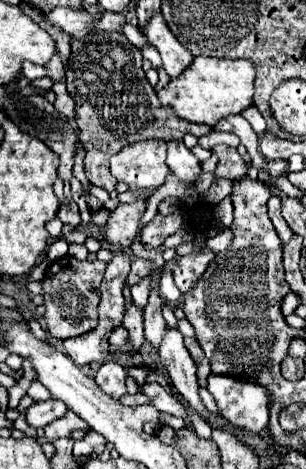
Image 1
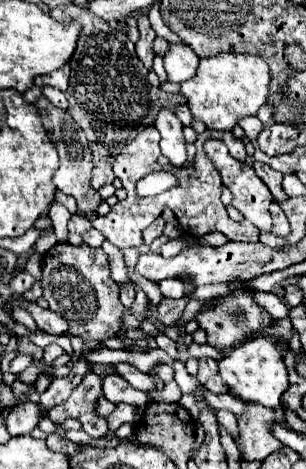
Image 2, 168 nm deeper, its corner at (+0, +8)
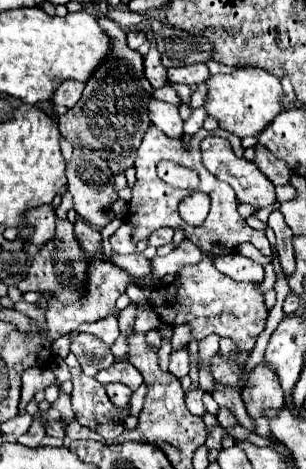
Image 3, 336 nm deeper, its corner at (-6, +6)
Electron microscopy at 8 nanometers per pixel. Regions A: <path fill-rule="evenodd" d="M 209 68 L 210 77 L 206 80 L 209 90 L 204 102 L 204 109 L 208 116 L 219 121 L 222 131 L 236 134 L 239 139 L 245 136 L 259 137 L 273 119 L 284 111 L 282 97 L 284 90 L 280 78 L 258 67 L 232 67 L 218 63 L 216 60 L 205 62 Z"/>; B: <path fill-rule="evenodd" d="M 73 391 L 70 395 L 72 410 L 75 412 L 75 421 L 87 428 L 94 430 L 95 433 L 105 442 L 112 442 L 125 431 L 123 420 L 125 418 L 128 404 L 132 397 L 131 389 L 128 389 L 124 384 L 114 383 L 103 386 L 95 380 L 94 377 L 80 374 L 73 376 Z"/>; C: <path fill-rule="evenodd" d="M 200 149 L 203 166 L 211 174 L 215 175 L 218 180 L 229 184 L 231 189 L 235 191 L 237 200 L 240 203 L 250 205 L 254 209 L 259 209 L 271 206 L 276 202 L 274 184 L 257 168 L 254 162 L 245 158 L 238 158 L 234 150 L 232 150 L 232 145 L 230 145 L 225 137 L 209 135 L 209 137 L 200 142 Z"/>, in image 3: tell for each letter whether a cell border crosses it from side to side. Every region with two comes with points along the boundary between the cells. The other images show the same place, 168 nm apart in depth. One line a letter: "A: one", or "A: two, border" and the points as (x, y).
A: two, border (237, 67), (231, 73), (219, 72), (210, 75)
B: two, border (104, 386), (108, 399), (124, 410)
C: one

